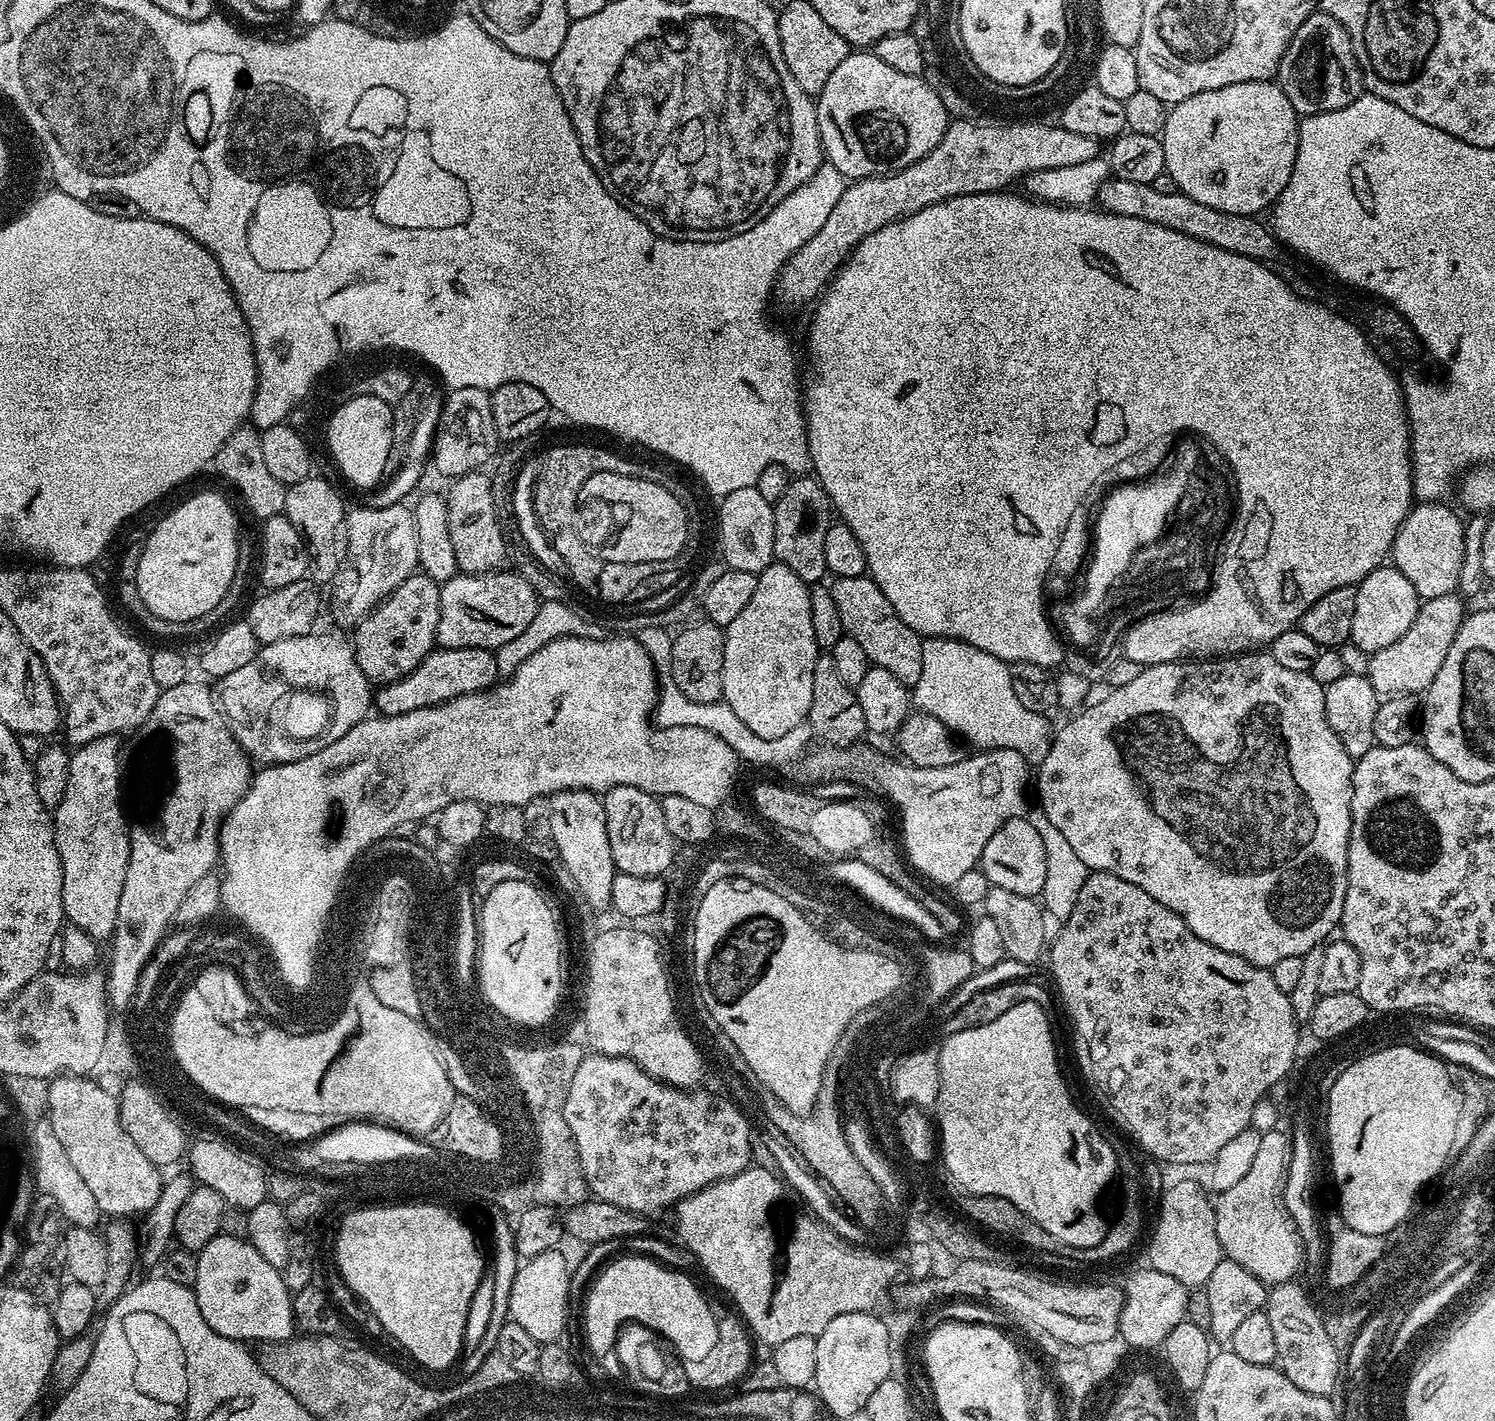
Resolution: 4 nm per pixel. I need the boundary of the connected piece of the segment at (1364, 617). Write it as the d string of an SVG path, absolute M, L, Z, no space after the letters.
M1395 566L1375 568L1366 574L1362 583L1355 585L1355 590L1354 630L1350 643L1369 654L1386 650L1386 646L1398 642L1398 638L1410 630L1410 622L1414 622L1422 603L1420 595L1406 579L1406 574L1402 574Z

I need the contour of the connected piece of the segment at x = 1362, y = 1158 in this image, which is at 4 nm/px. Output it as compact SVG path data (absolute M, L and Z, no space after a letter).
M1394 1045L1355 1059L1330 1090L1326 1141L1332 1151L1332 1176L1340 1199L1338 1213L1350 1227L1363 1234L1386 1234L1394 1230L1407 1213L1408 1201L1413 1201L1414 1194L1426 1186L1426 1177L1434 1170L1443 1172L1448 1168L1470 1142L1477 1127L1469 1097L1458 1080L1456 1085L1455 1078L1448 1073L1449 1065L1432 1052L1416 1047Z

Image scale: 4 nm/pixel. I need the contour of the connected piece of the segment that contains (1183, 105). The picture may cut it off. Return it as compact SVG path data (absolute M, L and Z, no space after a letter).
M1272 80L1238 82L1234 86L1222 86L1218 90L1206 90L1171 105L1166 126L1162 133L1166 171L1180 190L1205 206L1228 214L1256 216L1264 208L1271 209L1286 190L1290 174L1294 170L1294 158L1298 154L1301 117L1296 115L1290 98Z

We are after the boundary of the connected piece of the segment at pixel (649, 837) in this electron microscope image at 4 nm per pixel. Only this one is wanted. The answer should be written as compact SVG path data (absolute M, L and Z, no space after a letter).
M614 786L603 793L606 810L606 832L610 838L610 854L614 854L614 866L622 874L663 877L673 867L678 856L678 842L667 837L662 818L660 800L638 786Z

